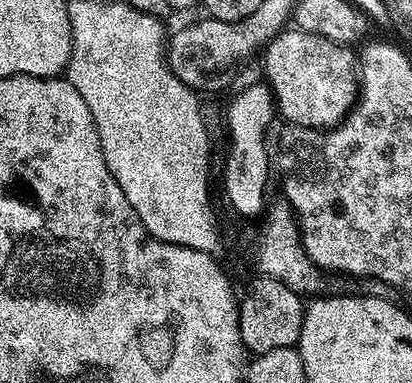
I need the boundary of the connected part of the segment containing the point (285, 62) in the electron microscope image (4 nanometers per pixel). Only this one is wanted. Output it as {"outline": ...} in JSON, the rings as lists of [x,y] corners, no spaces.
{"outline":[[[285,29],[263,48],[264,75],[275,95],[276,110],[285,124],[327,129],[338,126],[356,104],[358,59],[347,46],[314,33]]]}

